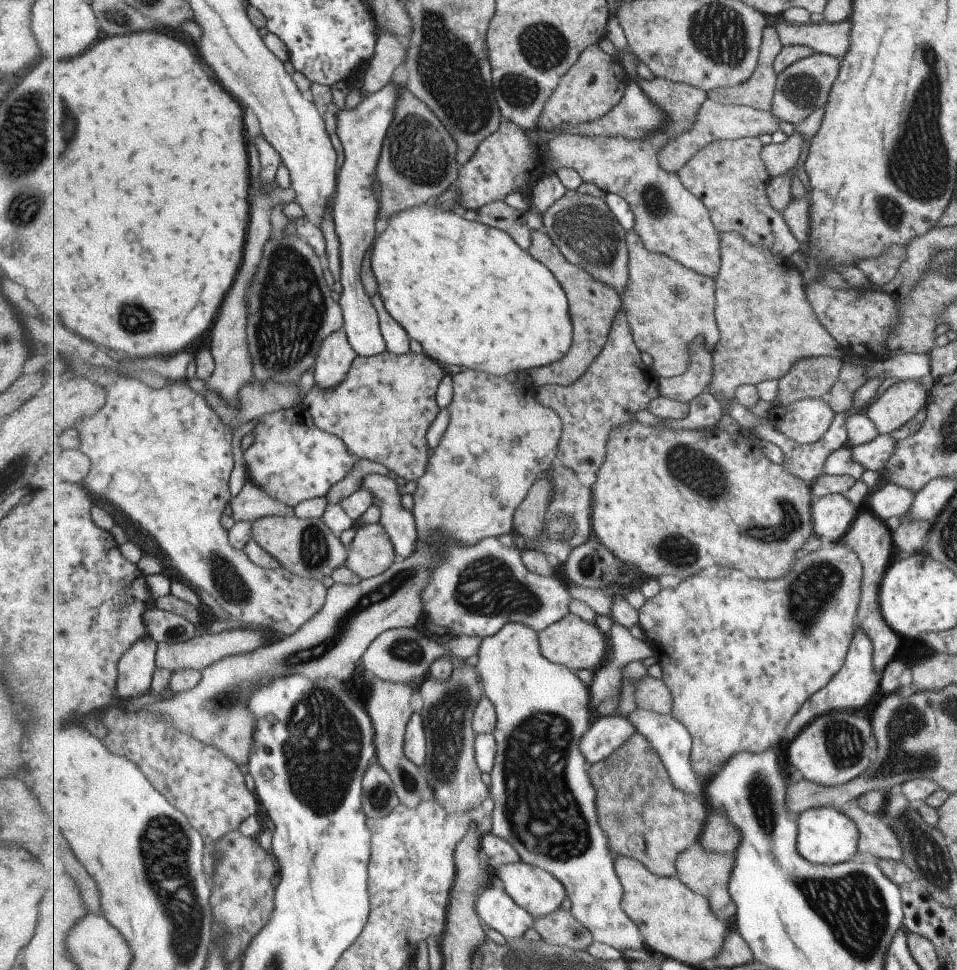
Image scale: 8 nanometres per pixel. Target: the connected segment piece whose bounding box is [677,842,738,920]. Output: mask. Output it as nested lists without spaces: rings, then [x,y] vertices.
[[[700,842],[692,844],[678,856],[677,877],[696,893],[706,896],[713,906],[716,916],[726,920],[736,916],[738,908],[730,893],[730,878],[734,870],[735,857],[708,851]]]

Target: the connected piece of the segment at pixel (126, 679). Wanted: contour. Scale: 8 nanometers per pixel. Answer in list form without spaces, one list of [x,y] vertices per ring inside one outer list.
[[[147,636],[137,641],[119,661],[118,699],[137,698],[152,692],[152,680],[158,668],[158,642]]]

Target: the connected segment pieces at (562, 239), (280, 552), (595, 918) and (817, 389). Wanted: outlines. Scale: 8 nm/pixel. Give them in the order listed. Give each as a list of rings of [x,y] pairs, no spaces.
[[[568,190],[544,213],[544,230],[563,251],[563,254],[573,263],[587,269],[597,280],[612,286],[623,296],[630,282],[630,250],[627,244],[628,232],[616,219],[615,213],[606,203],[606,199],[586,195],[579,191]]]
[[[265,517],[252,523],[252,538],[287,570],[315,580],[331,576],[339,566],[345,565],[348,559],[348,547],[341,545],[339,536],[327,526],[322,517]]]
[[[507,623],[497,634],[485,637],[480,644],[475,666],[484,694],[495,705],[498,721],[494,735],[498,744],[492,770],[490,796],[494,798],[492,832],[508,840],[530,865],[554,873],[566,886],[572,903],[570,911],[599,941],[621,952],[646,949],[645,937],[638,924],[622,907],[625,890],[618,877],[609,840],[599,826],[595,788],[589,780],[589,764],[579,750],[579,742],[591,728],[589,690],[568,666],[543,656],[538,632],[523,623]]]
[[[815,357],[800,360],[781,380],[781,398],[787,402],[809,398],[823,398],[837,380],[840,361]]]

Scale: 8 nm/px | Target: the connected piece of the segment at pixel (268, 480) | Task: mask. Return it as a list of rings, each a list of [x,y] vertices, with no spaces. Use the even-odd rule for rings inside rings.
[[[307,408],[302,417],[293,414],[292,409],[264,414],[252,431],[254,441],[243,452],[247,480],[290,507],[299,506],[309,498],[325,498],[359,460],[344,440],[319,428]]]

